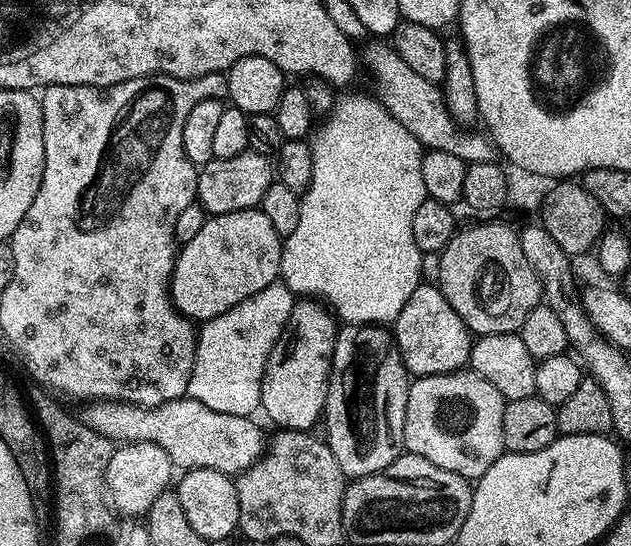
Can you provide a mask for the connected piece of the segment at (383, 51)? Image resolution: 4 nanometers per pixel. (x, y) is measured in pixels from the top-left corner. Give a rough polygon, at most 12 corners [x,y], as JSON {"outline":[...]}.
{"outline":[[393,44],[360,57],[373,96],[427,150],[491,160],[481,132],[460,137],[442,90]]}

